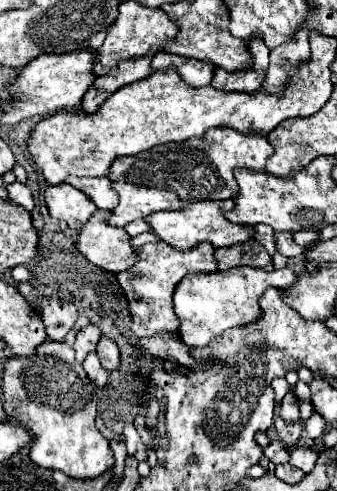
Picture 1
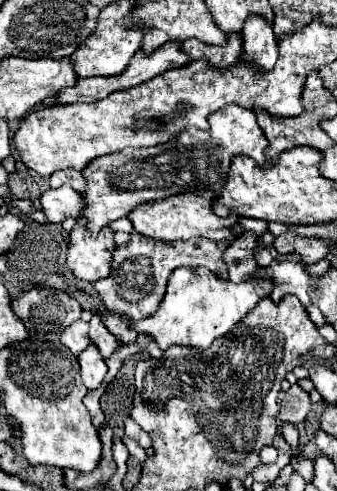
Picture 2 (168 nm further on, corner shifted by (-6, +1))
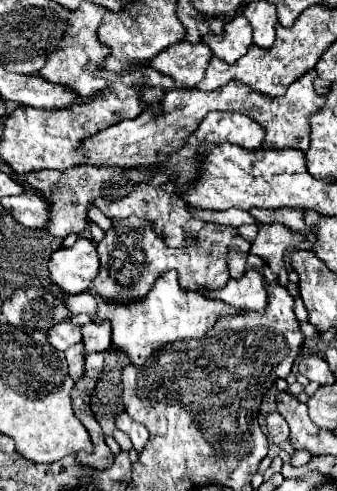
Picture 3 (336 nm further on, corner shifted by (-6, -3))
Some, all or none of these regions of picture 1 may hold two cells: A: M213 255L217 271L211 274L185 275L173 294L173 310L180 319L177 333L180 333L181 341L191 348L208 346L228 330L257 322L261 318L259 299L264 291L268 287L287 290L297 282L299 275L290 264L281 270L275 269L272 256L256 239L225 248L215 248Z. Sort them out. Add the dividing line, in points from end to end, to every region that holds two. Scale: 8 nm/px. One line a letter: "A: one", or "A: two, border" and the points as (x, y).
A: two, border (275, 269), (267, 270), (243, 265), (217, 271)

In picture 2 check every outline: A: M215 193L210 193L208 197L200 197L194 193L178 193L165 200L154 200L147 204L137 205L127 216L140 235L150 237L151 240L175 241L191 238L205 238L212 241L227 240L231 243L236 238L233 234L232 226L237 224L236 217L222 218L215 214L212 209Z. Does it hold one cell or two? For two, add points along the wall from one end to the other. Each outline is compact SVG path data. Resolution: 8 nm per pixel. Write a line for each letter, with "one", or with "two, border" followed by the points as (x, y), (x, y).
A: one

